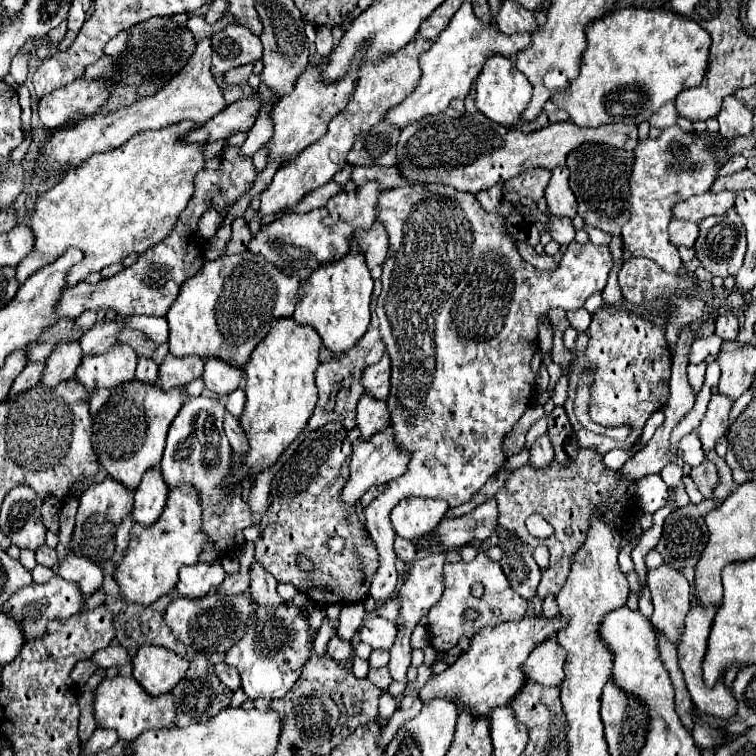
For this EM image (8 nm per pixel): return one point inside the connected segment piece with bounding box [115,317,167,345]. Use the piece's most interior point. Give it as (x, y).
(155, 328)

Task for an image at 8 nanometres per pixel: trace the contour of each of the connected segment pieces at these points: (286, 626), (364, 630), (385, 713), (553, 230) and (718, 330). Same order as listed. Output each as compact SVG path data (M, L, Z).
M253 603L253 615L245 623L245 635L225 653L225 663L241 675L243 693L257 701L281 699L293 689L301 675L301 667L309 661L313 641L309 635L309 617L297 605L259 605Z
M369 615L359 629L359 641L371 645L373 649L389 651L395 635L397 635L395 623L391 623L387 619L381 619L377 615Z
M383 691L383 693L381 693L381 701L379 701L379 715L381 715L383 719L389 719L389 717L395 713L395 709L397 709L395 697L389 695L387 691Z
M551 217L549 233L561 245L569 245L575 241L575 229L569 217Z
M719 315L715 321L715 335L719 335L723 341L733 341L737 337L739 325L733 315Z

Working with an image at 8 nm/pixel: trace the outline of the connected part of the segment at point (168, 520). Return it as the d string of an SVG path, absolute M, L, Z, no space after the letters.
M185 485L177 487L177 491L169 491L165 515L161 515L159 523L153 527L137 527L135 523L129 547L115 565L113 577L121 589L123 601L151 605L161 595L169 593L177 583L179 569L197 563L203 543L205 535L201 535L201 505L197 503L197 493L193 493L193 487Z

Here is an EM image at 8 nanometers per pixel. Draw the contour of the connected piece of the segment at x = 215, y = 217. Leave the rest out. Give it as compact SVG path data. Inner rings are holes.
M207 209L199 219L199 235L203 239L211 239L219 227L221 227L219 213L215 209Z

